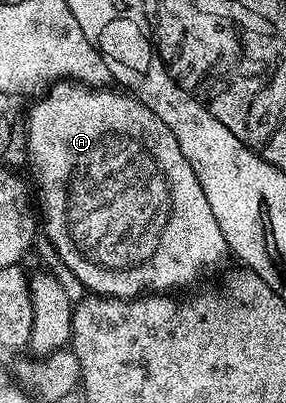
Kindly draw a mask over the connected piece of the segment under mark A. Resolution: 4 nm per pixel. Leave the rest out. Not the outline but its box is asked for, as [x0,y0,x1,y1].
[24,80,228,300]

